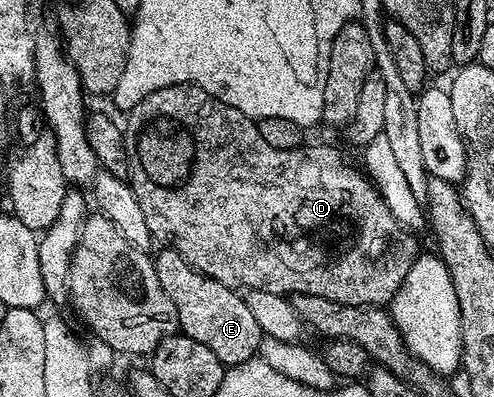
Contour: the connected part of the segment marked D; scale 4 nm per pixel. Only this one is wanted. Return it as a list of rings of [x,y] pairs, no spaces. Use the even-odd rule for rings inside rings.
[[[174,84],[171,88],[161,88],[144,98],[135,106],[124,120],[126,137],[126,157],[128,170],[125,179],[134,191],[136,202],[140,202],[140,210],[144,210],[144,222],[148,222],[148,230],[155,241],[166,240],[169,247],[176,249],[198,272],[212,277],[216,282],[227,284],[238,290],[259,288],[277,296],[289,297],[291,294],[316,294],[320,298],[328,298],[332,302],[340,302],[344,306],[386,306],[393,300],[396,290],[404,282],[412,263],[406,257],[410,244],[406,240],[390,240],[398,232],[399,221],[391,216],[386,201],[373,187],[366,185],[366,180],[350,164],[342,161],[342,156],[334,148],[326,144],[310,144],[292,150],[276,150],[260,138],[257,123],[245,116],[240,110],[220,102],[204,89],[194,84]],[[354,248],[363,248],[370,256],[354,256]]]

